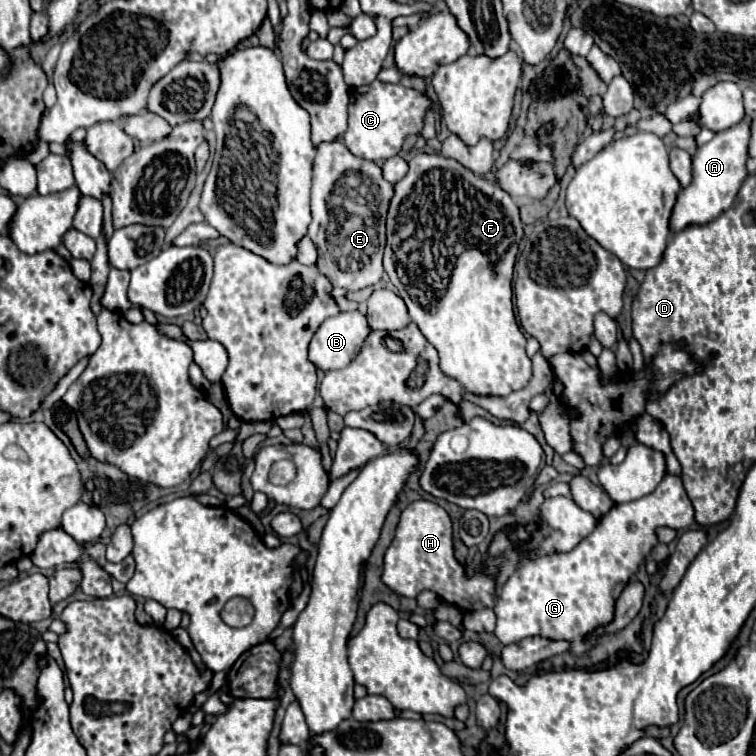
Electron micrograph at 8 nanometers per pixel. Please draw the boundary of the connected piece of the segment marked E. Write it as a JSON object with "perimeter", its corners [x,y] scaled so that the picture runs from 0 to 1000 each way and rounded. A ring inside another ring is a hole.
{"perimeter":[[[454,188],[425,190],[419,196],[419,206],[414,214],[414,249],[411,249],[414,291],[409,296],[409,312],[411,312],[414,323],[419,325],[422,357],[443,378],[454,378],[462,386],[470,386],[470,384],[496,376],[504,368],[504,362],[507,362],[504,339],[507,339],[507,323],[509,323],[507,296],[509,296],[512,270],[517,265],[517,249],[520,246],[512,243],[512,238],[507,238],[504,222],[496,214],[467,206]]]}

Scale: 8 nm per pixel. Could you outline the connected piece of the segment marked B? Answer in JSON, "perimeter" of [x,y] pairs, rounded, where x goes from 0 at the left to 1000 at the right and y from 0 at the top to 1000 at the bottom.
{"perimeter":[[[448,413],[419,434],[409,455],[409,476],[427,492],[456,487],[475,468],[485,439],[485,421],[478,413]]]}

